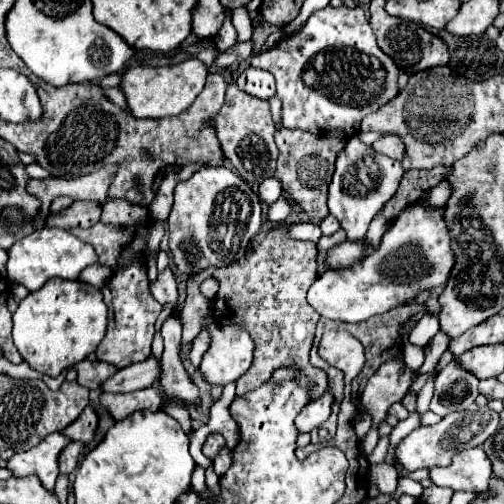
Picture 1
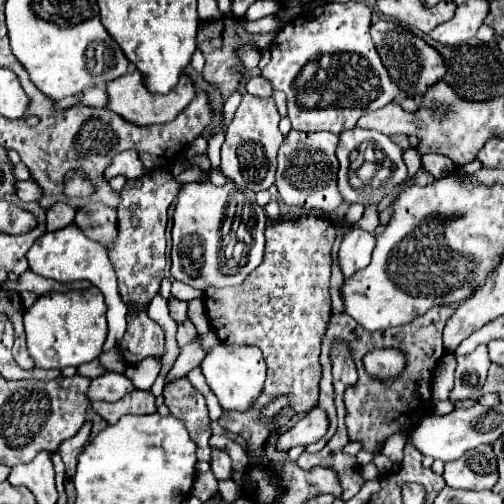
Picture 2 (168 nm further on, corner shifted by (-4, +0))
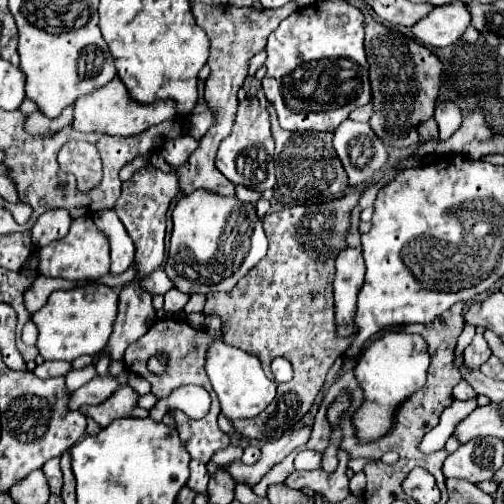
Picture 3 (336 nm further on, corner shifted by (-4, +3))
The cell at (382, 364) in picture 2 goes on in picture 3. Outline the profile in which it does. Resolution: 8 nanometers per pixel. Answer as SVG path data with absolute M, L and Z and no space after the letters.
M391 326L383 328L381 336L361 352L353 374L363 390L363 404L351 416L359 444L381 440L395 426L399 406L407 402L413 392L423 388L429 362L431 358L427 352L427 342L419 334L397 332Z

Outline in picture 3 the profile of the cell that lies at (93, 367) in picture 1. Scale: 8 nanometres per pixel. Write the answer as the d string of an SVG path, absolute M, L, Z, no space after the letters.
M87 366L83 370L71 370L67 376L65 376L65 386L69 392L75 392L77 388L81 388L83 384L87 384L91 378L95 378L95 366Z

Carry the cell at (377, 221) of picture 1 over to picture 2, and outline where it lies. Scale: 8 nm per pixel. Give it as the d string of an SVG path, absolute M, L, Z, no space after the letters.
M377 205L366 207L362 218L358 221L358 227L370 233L374 233L379 225Z

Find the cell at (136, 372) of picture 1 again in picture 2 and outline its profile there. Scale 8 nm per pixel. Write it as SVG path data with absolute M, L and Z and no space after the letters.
M105 373L91 381L89 387L89 401L117 401L125 397L129 391L133 391L133 383L123 373Z

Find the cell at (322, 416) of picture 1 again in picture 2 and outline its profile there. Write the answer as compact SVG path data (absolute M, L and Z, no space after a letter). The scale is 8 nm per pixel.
M315 407L305 417L301 417L295 427L291 427L287 433L279 437L279 449L289 451L295 445L311 445L319 441L329 429L329 417L323 409Z

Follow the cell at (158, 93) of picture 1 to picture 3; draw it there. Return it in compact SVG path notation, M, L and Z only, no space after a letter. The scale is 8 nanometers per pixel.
M113 78L101 90L95 90L93 94L87 94L85 98L79 98L75 102L71 128L77 130L77 132L99 132L99 134L113 134L113 136L133 136L133 134L141 134L147 128L157 126L157 124L161 124L165 120L173 120L173 118L175 118L173 102L153 102L149 106L137 106L135 102L129 102L129 96L125 94L123 82L119 78Z

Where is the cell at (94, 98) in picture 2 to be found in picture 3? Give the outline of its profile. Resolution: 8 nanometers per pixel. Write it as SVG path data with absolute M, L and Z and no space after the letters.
M73 106L65 108L63 114L61 114L59 118L55 118L55 120L45 118L41 112L33 112L33 114L27 116L25 126L29 126L29 128L27 128L29 134L37 134L37 136L53 136L53 134L57 134L59 130L63 130L65 126L71 124L71 118L73 118L71 112L73 112Z

